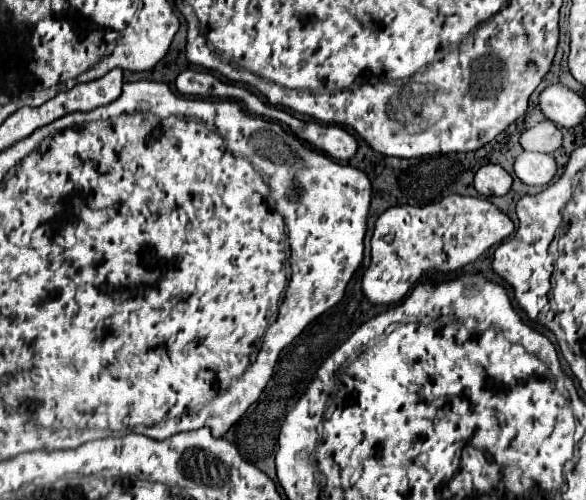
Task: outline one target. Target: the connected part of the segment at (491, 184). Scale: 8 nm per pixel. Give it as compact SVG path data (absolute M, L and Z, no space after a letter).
M485 164L475 174L475 190L483 196L503 196L511 188L513 178L497 164Z

